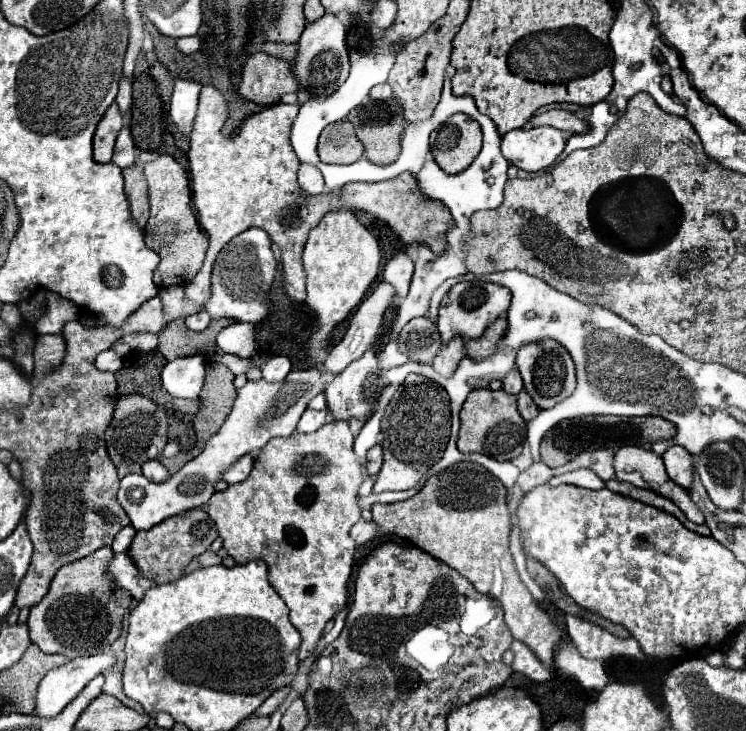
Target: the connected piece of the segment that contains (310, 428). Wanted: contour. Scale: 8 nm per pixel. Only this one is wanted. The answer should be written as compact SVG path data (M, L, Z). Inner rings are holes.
M307 409L301 419L299 419L299 425L297 425L297 431L299 433L313 433L317 431L323 423L329 421L329 415L327 415L327 409L325 411L313 411L313 409Z

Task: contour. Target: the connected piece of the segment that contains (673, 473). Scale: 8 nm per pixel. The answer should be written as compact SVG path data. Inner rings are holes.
M671 447L665 455L663 455L665 467L667 467L667 475L681 485L683 489L691 489L693 485L693 455L689 455L683 447Z

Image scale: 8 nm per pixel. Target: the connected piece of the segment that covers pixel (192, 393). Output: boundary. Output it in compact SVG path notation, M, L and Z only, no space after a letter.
M203 355L181 357L163 367L161 379L169 395L179 399L197 399L205 379L207 359Z

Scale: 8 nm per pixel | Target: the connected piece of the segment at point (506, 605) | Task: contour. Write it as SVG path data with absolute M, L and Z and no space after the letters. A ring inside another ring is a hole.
M457 463L429 477L413 499L391 505L375 503L371 511L383 535L397 535L411 541L415 547L457 569L479 593L497 599L513 637L525 643L547 667L553 667L555 645L561 639L561 631L517 577L509 553L511 513L505 503L505 487L497 477L477 463Z

